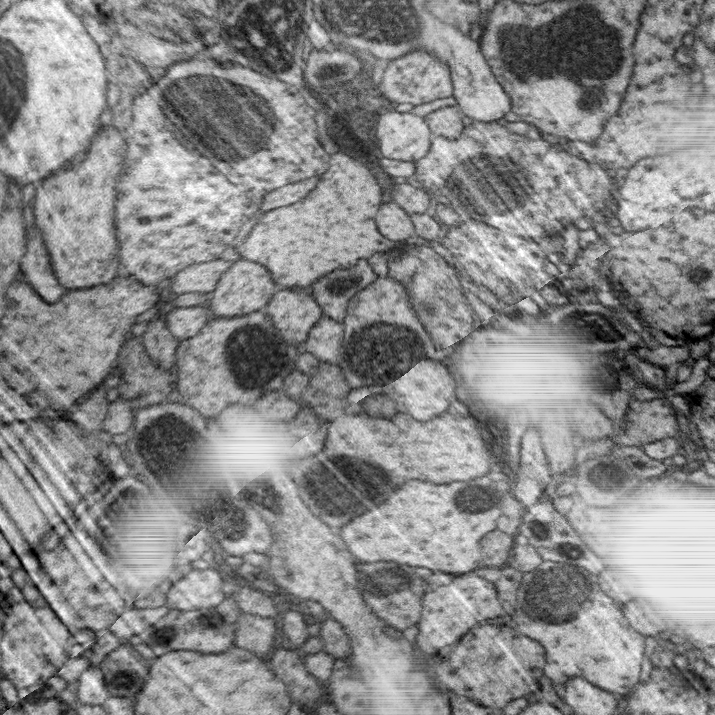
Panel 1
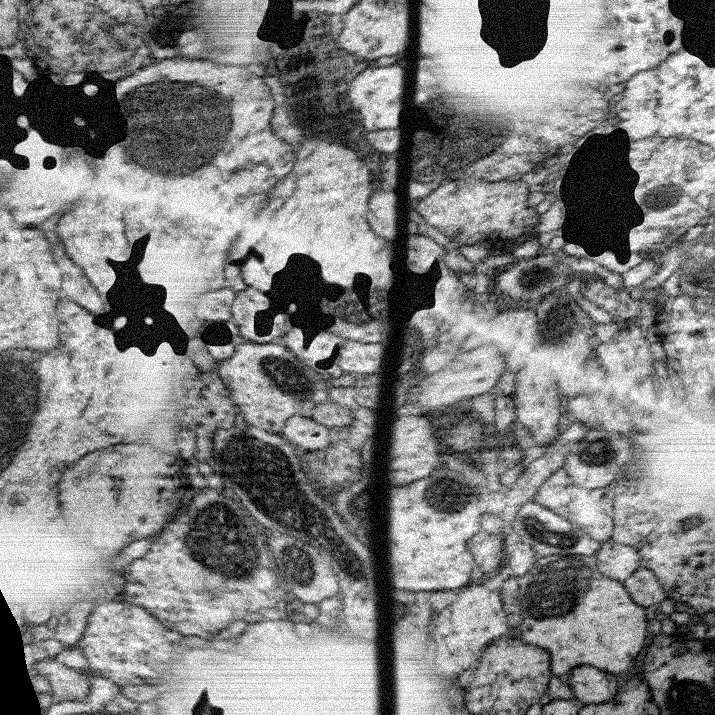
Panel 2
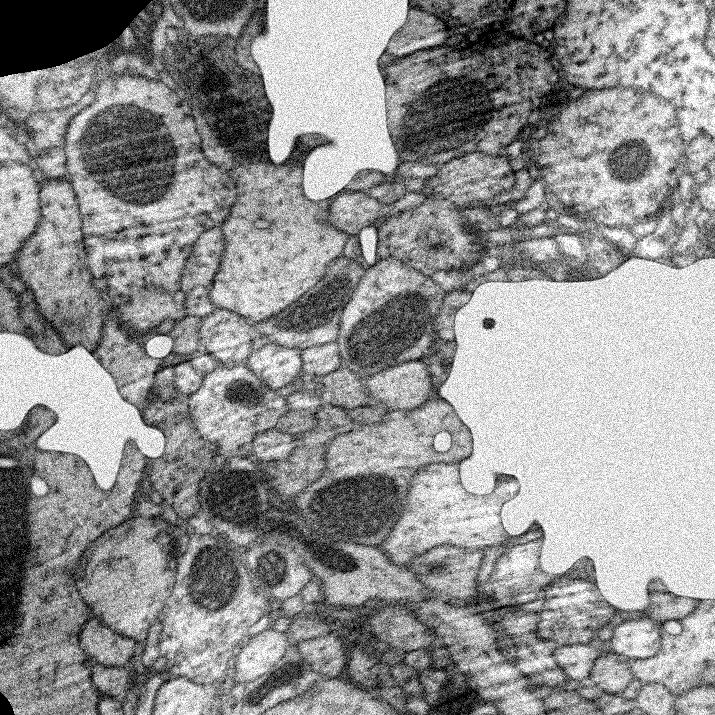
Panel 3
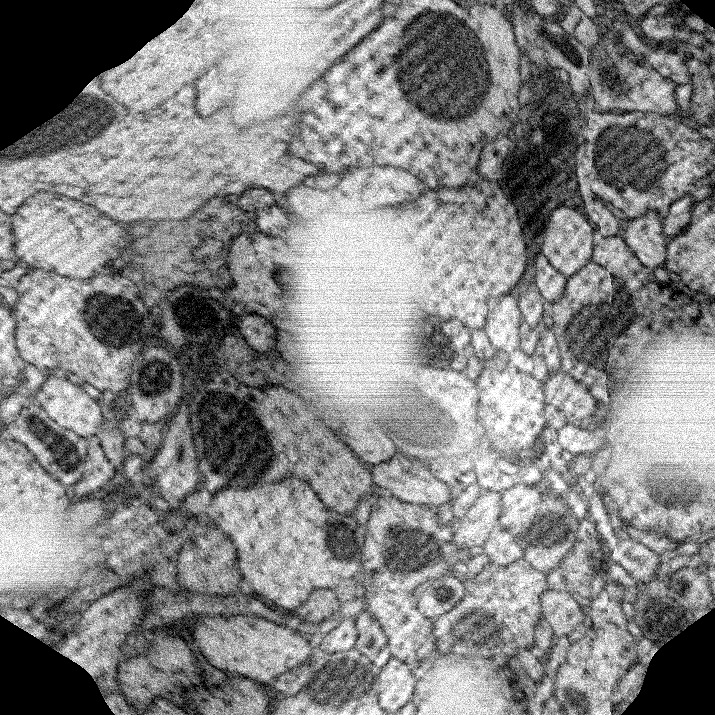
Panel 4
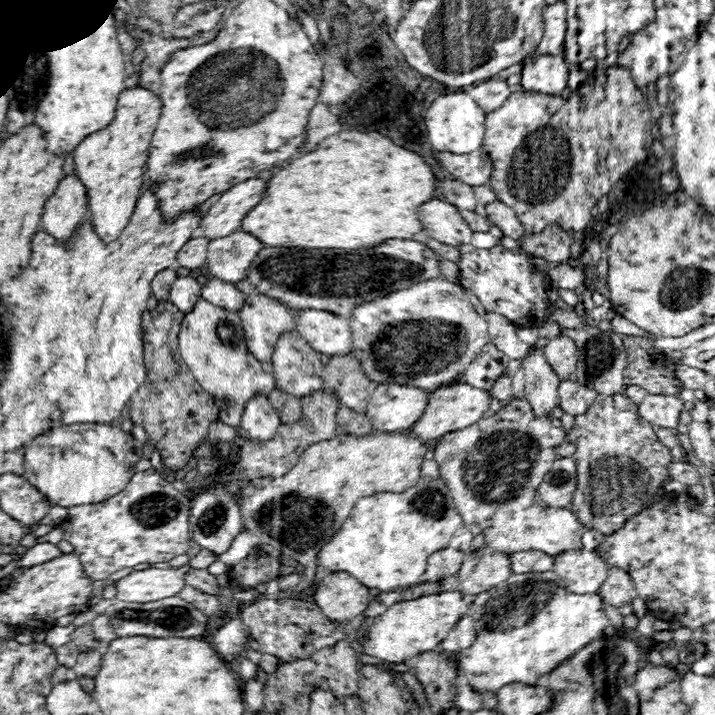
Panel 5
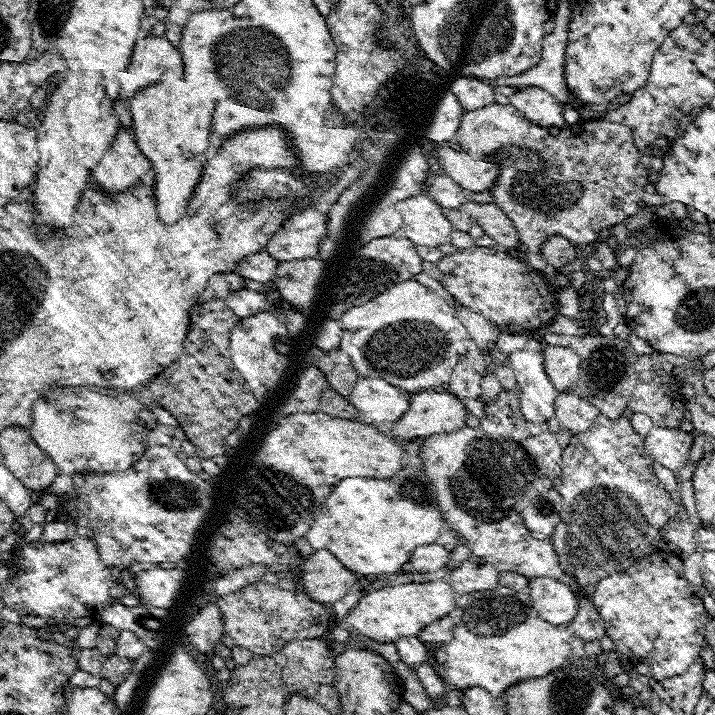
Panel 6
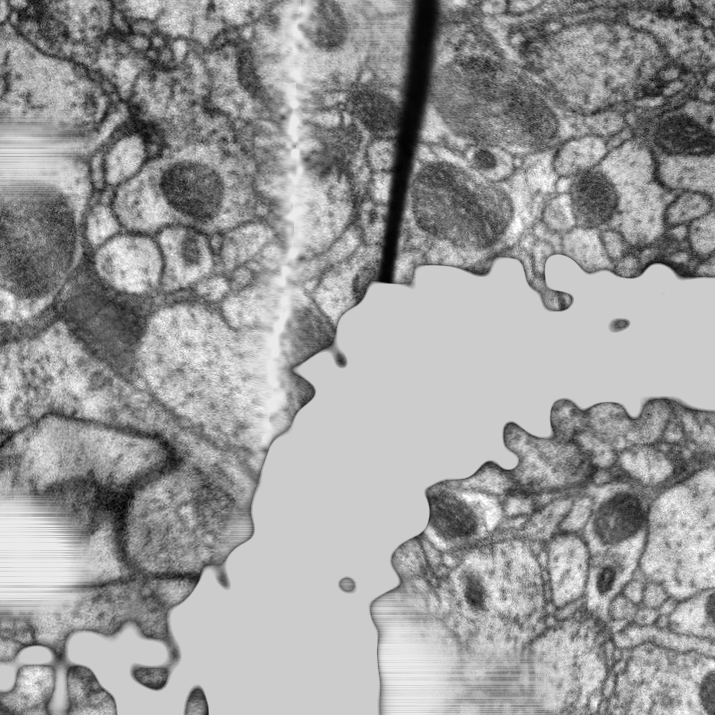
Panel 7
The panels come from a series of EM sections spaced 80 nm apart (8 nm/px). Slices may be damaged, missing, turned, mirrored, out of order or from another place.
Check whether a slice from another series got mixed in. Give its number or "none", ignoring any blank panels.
none

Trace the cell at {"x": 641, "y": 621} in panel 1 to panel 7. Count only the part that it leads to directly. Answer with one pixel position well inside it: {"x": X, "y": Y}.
{"x": 463, "y": 93}

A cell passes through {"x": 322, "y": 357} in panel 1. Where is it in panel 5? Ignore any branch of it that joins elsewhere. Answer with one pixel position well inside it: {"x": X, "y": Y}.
{"x": 329, "y": 334}

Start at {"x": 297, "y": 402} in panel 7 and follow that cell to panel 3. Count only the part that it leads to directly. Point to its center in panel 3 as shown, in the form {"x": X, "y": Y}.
{"x": 313, "y": 320}

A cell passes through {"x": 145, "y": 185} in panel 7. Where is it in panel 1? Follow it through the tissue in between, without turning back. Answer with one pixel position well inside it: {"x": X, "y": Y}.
{"x": 496, "y": 177}

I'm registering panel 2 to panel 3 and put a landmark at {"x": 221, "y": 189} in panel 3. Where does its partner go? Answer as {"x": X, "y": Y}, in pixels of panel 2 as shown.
{"x": 268, "y": 163}

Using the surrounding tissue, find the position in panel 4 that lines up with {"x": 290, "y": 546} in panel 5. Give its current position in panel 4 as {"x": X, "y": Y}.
{"x": 206, "y": 459}

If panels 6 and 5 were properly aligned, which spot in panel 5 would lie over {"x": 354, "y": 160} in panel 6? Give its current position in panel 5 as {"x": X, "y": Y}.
{"x": 295, "y": 144}

